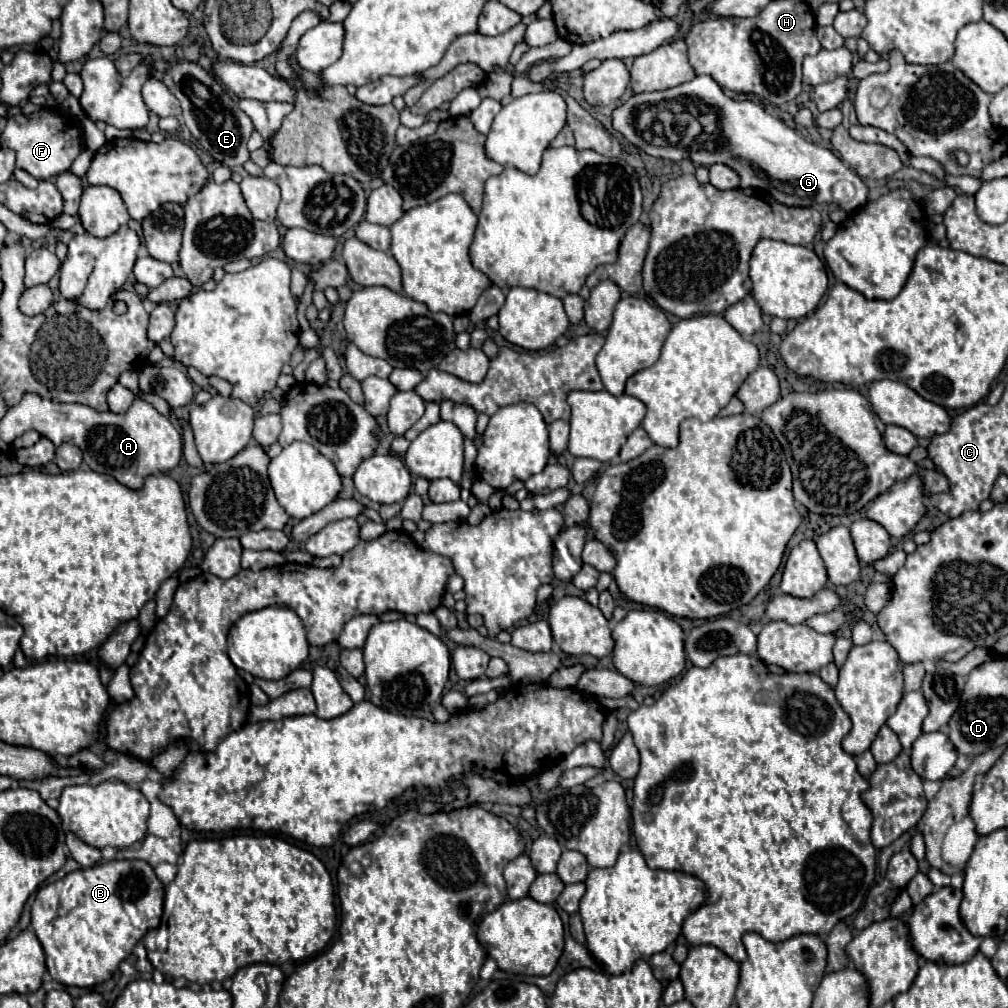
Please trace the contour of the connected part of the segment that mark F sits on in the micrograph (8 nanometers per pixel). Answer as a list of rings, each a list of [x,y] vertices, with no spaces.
[[[41,110],[37,116],[13,116],[9,118],[3,134],[1,146],[17,152],[17,168],[27,170],[37,180],[49,180],[65,172],[85,146],[85,138],[79,126],[71,124],[65,114],[55,114]]]

